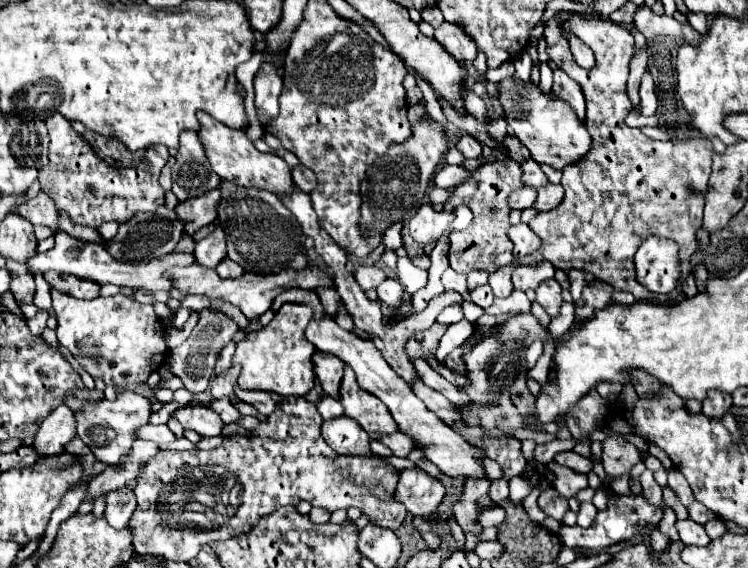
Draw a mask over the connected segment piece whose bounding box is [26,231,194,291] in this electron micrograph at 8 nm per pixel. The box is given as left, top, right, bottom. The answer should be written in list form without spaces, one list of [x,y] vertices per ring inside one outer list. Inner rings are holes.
[[[58,231],[56,233],[56,245],[46,251],[46,253],[38,253],[34,255],[32,259],[28,259],[28,267],[32,273],[44,273],[44,271],[60,271],[60,273],[70,273],[70,275],[76,275],[80,279],[88,279],[88,281],[94,281],[98,285],[104,285],[104,283],[112,283],[112,285],[128,285],[132,289],[150,289],[150,291],[168,291],[172,285],[168,285],[166,277],[164,277],[164,269],[170,269],[172,265],[190,265],[194,263],[194,255],[192,253],[170,253],[170,255],[164,255],[156,261],[150,261],[148,265],[142,265],[142,267],[134,267],[134,265],[128,265],[128,263],[118,263],[114,261],[112,257],[108,257],[108,251],[100,245],[100,243],[92,243],[92,241],[86,241],[86,239],[80,239],[80,237],[72,237],[64,231]]]

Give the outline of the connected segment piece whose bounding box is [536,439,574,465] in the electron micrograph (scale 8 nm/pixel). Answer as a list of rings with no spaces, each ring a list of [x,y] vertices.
[[[552,441],[552,443],[544,443],[544,445],[538,445],[536,447],[536,461],[540,465],[546,465],[548,461],[552,461],[552,457],[560,451],[568,451],[574,447],[574,441]]]

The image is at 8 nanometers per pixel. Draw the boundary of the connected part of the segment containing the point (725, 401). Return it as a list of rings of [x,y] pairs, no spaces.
[[[712,391],[712,397],[708,397],[708,401],[702,403],[702,413],[710,419],[720,419],[730,411],[730,407],[732,407],[732,397],[728,397],[728,393]]]

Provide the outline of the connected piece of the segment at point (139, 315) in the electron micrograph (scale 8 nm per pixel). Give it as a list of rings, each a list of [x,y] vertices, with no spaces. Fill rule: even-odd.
[[[52,289],[52,309],[58,319],[60,345],[72,353],[92,379],[102,379],[106,385],[122,389],[144,383],[154,371],[154,357],[166,353],[166,329],[152,305],[142,305],[124,295],[82,301]]]

